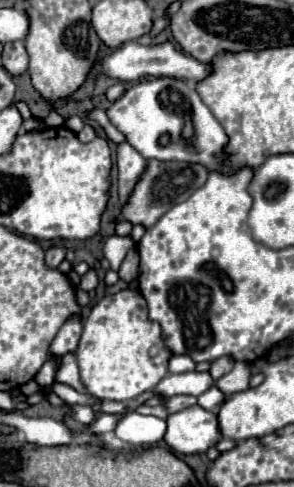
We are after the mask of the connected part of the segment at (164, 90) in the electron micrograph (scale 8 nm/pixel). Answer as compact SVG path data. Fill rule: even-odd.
M160 77L140 81L130 87L108 111L108 119L126 135L126 141L144 157L158 161L184 161L202 163L208 169L230 173L234 167L222 167L222 147L228 137L210 109L202 103L196 89L174 77Z

